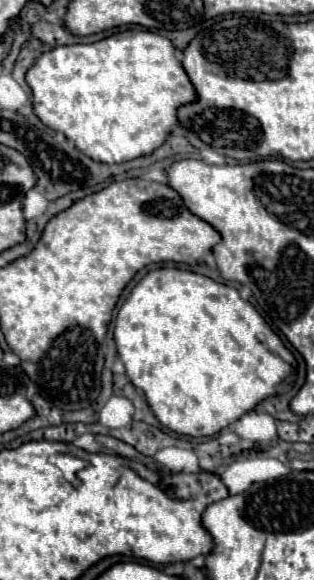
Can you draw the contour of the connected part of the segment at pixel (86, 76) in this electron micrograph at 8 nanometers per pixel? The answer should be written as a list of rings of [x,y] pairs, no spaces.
[[[124,31],[96,43],[54,47],[26,73],[34,95],[34,113],[54,131],[62,131],[84,155],[100,163],[124,163],[154,153],[176,127],[176,111],[196,101],[196,89],[174,55],[174,43],[152,31]]]

